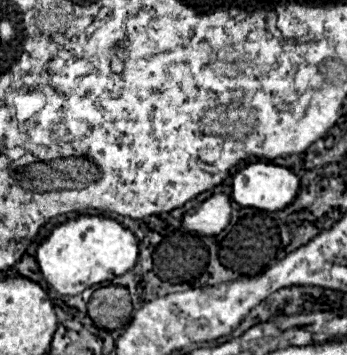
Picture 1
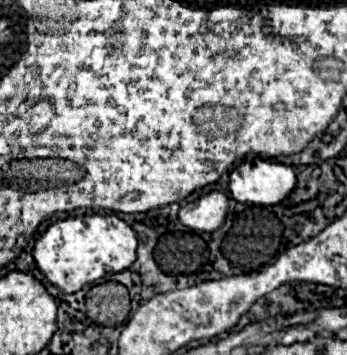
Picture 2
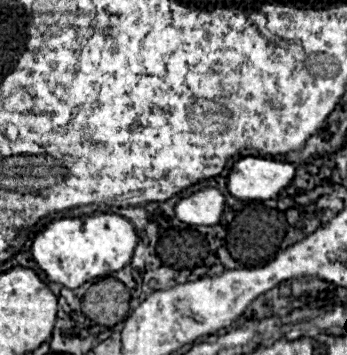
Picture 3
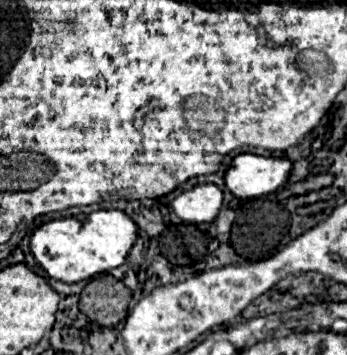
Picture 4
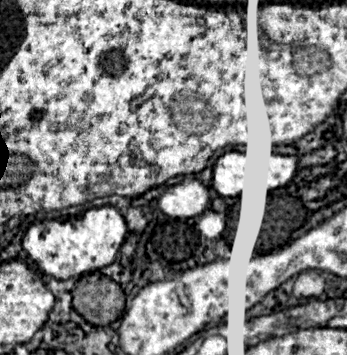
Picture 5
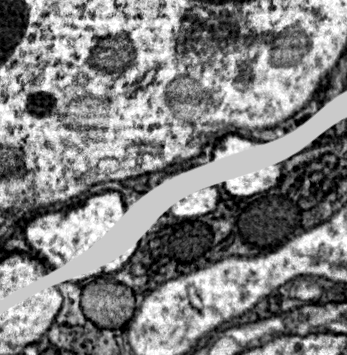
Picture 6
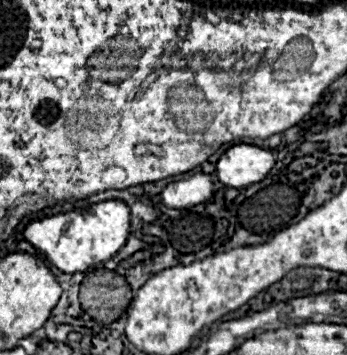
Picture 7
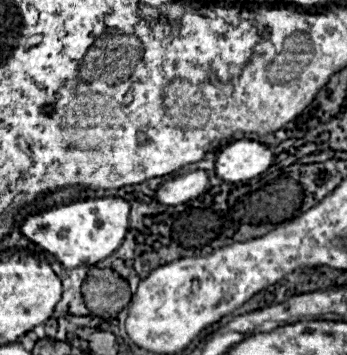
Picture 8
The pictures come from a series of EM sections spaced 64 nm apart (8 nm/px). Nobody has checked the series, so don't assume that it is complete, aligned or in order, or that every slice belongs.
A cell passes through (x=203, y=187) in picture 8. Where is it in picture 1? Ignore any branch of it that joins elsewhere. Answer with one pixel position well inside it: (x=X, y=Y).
(x=211, y=217)

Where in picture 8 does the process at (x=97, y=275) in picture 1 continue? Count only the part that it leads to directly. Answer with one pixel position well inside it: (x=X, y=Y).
(x=83, y=233)

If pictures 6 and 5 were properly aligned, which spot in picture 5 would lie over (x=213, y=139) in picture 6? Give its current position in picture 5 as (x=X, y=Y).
(x=211, y=153)

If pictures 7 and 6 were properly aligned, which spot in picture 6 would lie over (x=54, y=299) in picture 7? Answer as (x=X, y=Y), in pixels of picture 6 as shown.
(x=57, y=304)

